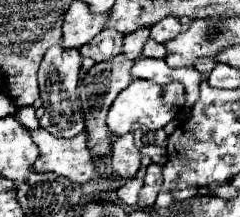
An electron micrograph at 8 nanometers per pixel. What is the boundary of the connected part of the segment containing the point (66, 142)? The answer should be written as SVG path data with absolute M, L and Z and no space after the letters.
M38 127L32 131L32 139L40 149L38 159L34 161L36 173L56 173L74 183L86 183L96 173L94 157L86 145L86 133L76 137L54 137L46 129Z

